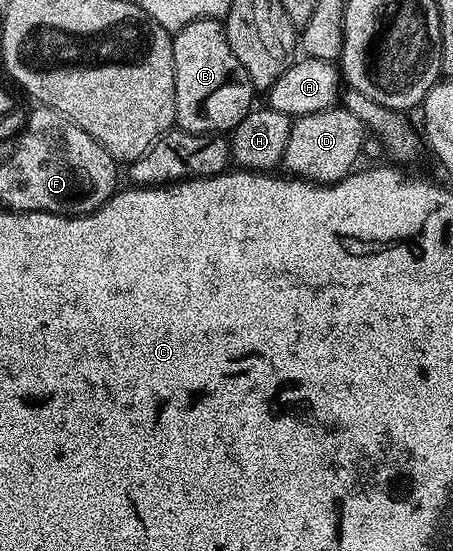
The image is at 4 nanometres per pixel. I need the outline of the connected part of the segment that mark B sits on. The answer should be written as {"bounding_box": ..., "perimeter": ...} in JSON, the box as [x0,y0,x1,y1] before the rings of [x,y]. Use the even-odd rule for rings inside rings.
{"bounding_box":[172,17,256,134],"perimeter":[[[213,17],[193,21],[177,30],[172,40],[174,120],[177,128],[189,133],[229,134],[250,114],[256,90],[240,59],[232,55],[223,22]]]}

